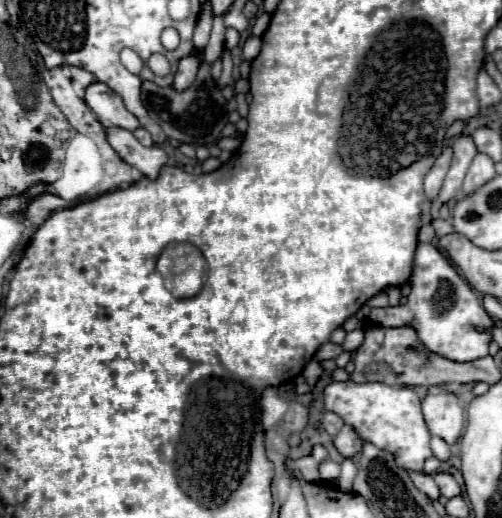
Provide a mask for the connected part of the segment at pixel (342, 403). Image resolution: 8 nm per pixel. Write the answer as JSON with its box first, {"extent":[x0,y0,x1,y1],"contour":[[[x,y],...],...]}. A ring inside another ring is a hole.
{"extent":[325,381,429,473],"contour":[[[345,381],[331,383],[325,387],[325,409],[341,415],[341,419],[351,425],[357,435],[375,447],[393,453],[399,467],[405,471],[423,473],[423,463],[429,459],[429,429],[421,413],[421,399],[411,387],[391,387],[385,383],[363,383]]]}

